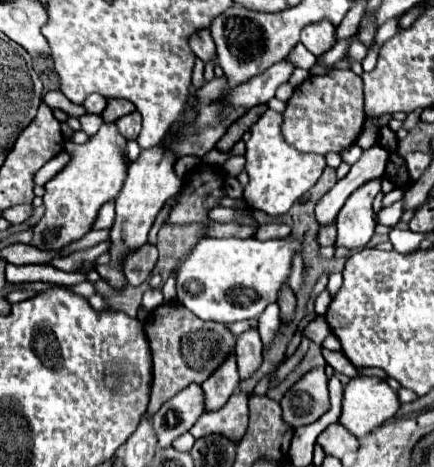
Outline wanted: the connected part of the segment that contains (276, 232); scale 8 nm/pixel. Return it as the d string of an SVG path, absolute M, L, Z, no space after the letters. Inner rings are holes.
M259 225L257 227L257 231L255 231L255 239L259 239L259 241L267 241L267 239L283 239L283 237L287 237L291 233L291 227L287 227L287 225Z

